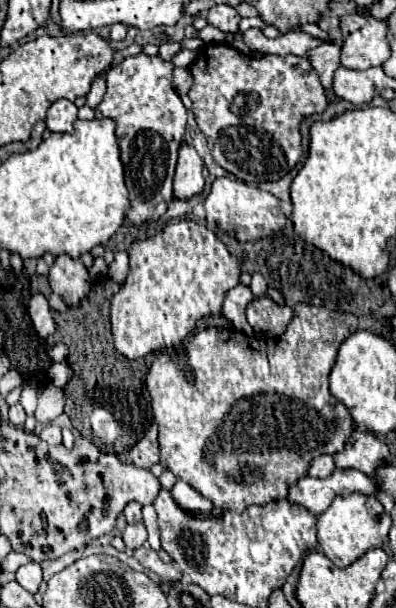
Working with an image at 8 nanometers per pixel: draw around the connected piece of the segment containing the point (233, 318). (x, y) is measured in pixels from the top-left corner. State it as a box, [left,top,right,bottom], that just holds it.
[221,285,253,335]

